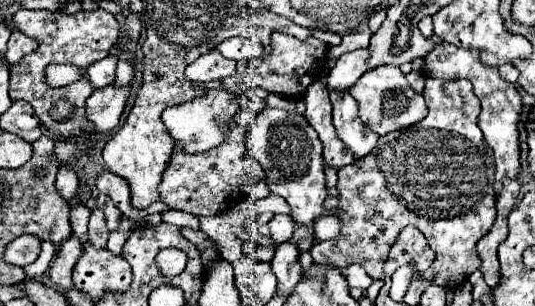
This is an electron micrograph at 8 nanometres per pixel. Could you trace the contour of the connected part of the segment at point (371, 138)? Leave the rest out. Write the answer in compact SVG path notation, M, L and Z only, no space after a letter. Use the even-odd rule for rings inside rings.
M331 91L331 103L333 103L333 125L337 129L337 135L345 143L345 147L353 153L355 161L359 161L375 147L379 135L369 131L361 123L357 115L357 103L349 93Z

